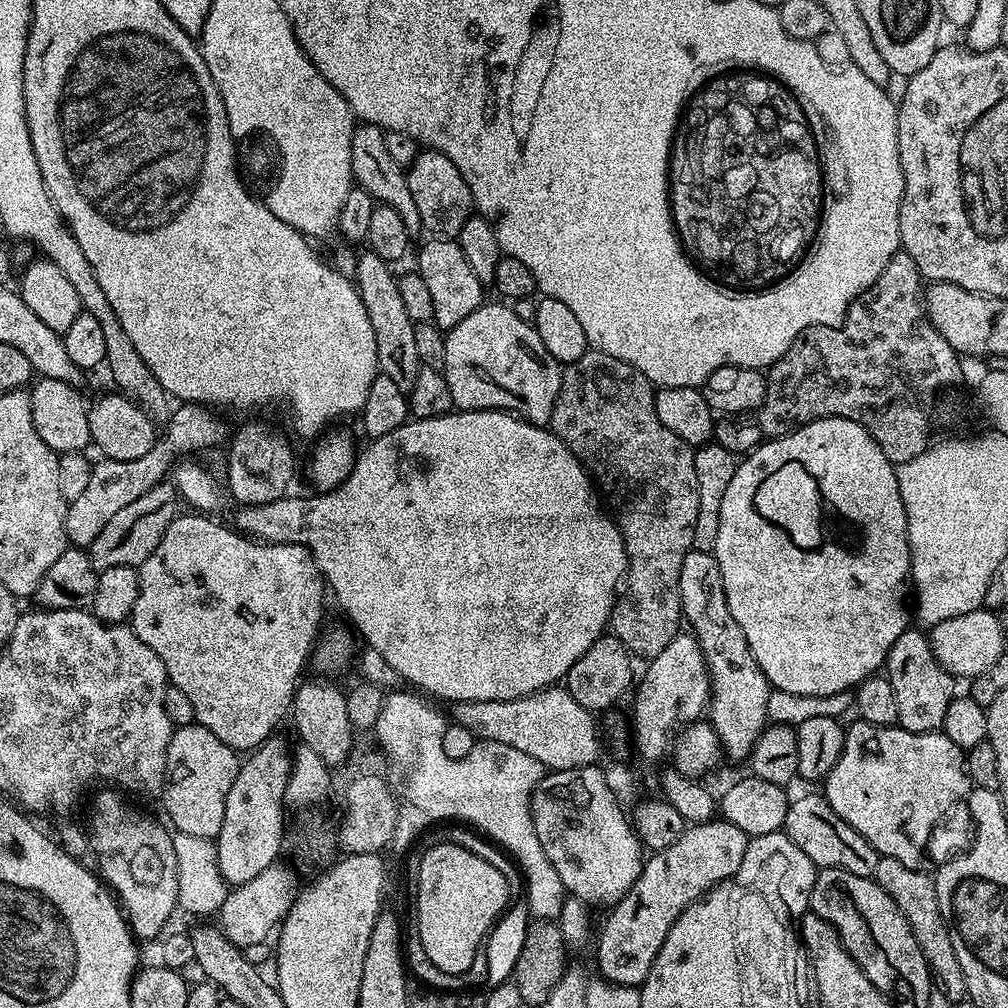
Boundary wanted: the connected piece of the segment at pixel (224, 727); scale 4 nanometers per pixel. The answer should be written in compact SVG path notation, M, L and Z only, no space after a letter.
M188 514L192 516L177 515L176 519L170 522L166 534L162 534L162 542L146 558L146 562L141 564L138 571L140 573L140 589L138 598L134 602L134 610L130 617L130 627L158 658L166 666L171 687L182 690L186 698L190 698L190 703L194 706L196 723L201 724L210 734L222 738L226 746L235 748L237 753L248 754L257 749L263 742L271 737L276 727L289 715L292 700L296 696L296 690L301 683L302 675L300 671L304 668L304 663L309 663L313 655L318 637L321 635L322 627L320 623L324 620L324 592L326 585L324 577L321 576L310 550L303 544L270 544L267 542L257 542L247 535L241 534L235 527L227 528L224 524L212 520L208 514Z

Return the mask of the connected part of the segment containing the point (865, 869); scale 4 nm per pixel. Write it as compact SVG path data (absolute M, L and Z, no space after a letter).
M823 795L800 796L797 800L795 797L789 803L783 831L792 839L794 846L806 854L806 858L815 862L817 869L841 868L850 874L875 877L880 853L870 846L870 842L866 842L866 838L862 838L862 834L858 834L858 830L854 830L854 826L834 814Z

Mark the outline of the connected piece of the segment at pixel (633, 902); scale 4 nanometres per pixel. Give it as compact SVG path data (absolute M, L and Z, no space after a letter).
M713 818L704 823L693 823L685 827L684 833L674 842L674 846L666 846L664 852L651 853L644 861L644 869L638 874L634 886L618 903L611 905L608 917L604 920L604 929L600 932L600 941L596 944L596 964L600 967L599 975L609 984L621 984L634 988L643 984L650 974L650 966L662 950L662 942L685 908L689 908L695 900L712 891L713 888L731 881L738 874L738 866L742 866L742 857L746 854L746 846L750 837L738 826L723 818Z

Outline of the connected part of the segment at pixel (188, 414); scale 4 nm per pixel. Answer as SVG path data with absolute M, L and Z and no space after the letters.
M187 402L181 403L179 407L176 413L173 411L167 417L169 418L168 440L161 439L156 447L150 450L150 454L142 454L142 458L134 458L130 462L100 458L93 463L84 493L79 498L74 498L68 505L64 525L69 545L85 550L91 549L94 538L102 534L106 522L110 522L114 514L119 514L126 506L130 506L130 502L142 498L146 490L154 490L154 486L165 483L167 476L164 475L167 472L169 475L174 468L172 455L175 452L196 454L192 452L198 452L202 448L212 448L215 444L223 445L229 439L230 431L228 432L227 426L215 416L217 413L211 407Z

